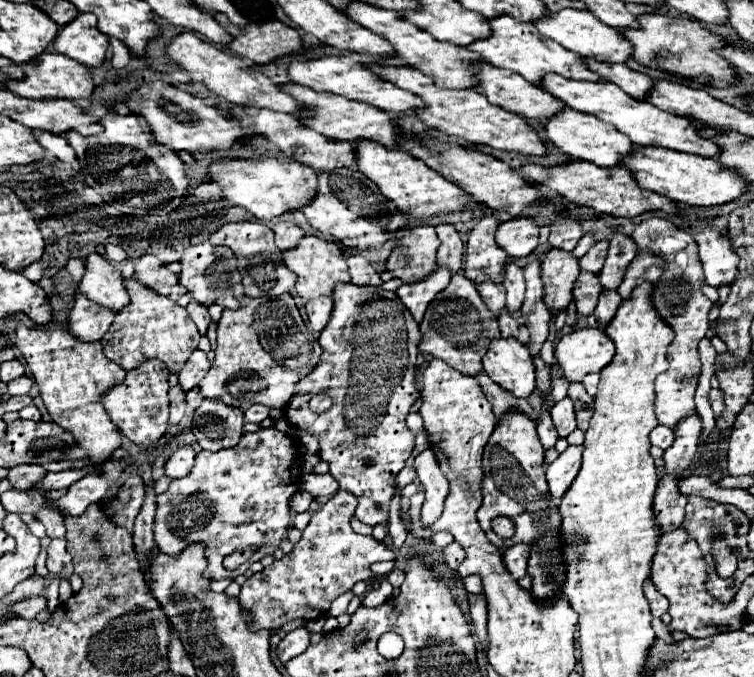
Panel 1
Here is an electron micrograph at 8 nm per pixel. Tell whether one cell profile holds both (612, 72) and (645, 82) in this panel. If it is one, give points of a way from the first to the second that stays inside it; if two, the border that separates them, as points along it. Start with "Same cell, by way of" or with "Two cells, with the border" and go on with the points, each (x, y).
Same cell, by way of (629, 76)

